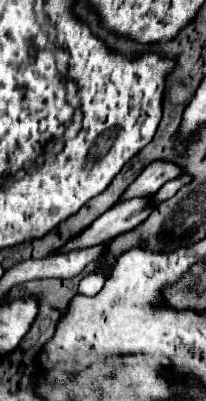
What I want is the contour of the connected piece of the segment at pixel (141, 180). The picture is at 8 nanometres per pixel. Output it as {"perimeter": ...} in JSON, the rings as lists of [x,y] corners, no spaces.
{"perimeter":[[[154,161],[134,179],[130,189],[126,189],[126,193],[118,201],[126,201],[126,199],[134,199],[134,197],[150,197],[166,181],[176,179],[178,175],[180,175],[180,169],[174,163],[170,163],[170,161]]]}

